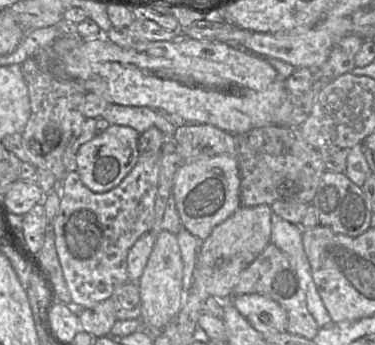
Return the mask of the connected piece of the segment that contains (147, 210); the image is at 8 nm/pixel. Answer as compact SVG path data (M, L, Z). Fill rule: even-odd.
M160 152L139 155L137 164L131 170L131 172L123 179L123 181L117 187L105 193L94 193L89 190L82 183L79 174L75 170L68 173L65 179L60 183L60 204L52 227L54 233L54 244L56 253L62 269L64 281L71 297L71 303L74 307L81 307L82 309L93 308L100 302L109 299L117 288L129 281L127 276L128 252L139 238L149 232L154 220L155 200L158 192L159 183L159 167Z

